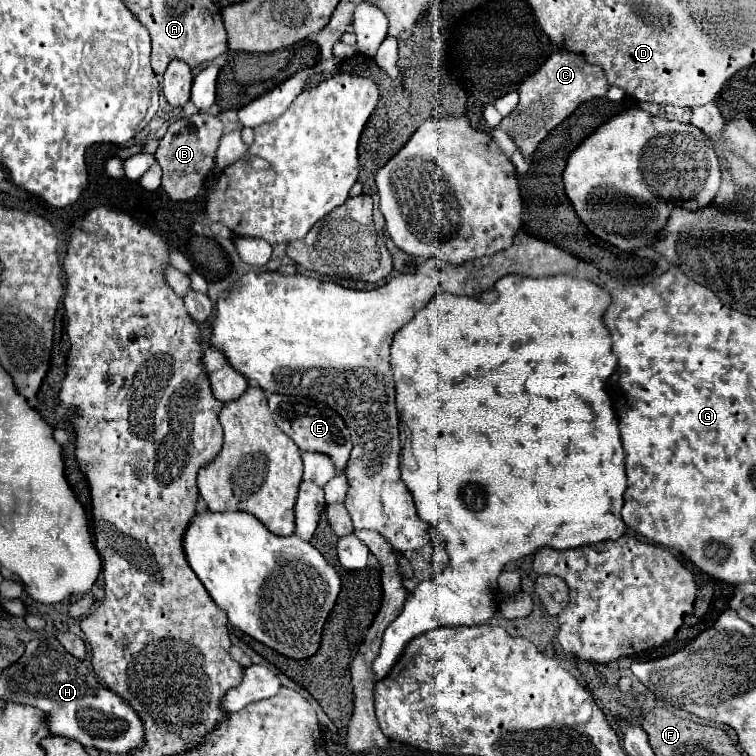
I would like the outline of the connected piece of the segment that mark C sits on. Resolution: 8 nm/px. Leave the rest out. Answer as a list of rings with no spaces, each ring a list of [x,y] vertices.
[[[556,51],[548,57],[548,61],[530,75],[518,89],[520,101],[518,107],[502,119],[498,129],[506,131],[516,147],[520,149],[522,157],[528,157],[534,153],[538,143],[556,127],[560,125],[568,115],[574,113],[578,105],[584,101],[590,101],[594,97],[604,97],[608,93],[608,81],[598,65],[588,65],[582,55],[576,53],[564,53]]]

